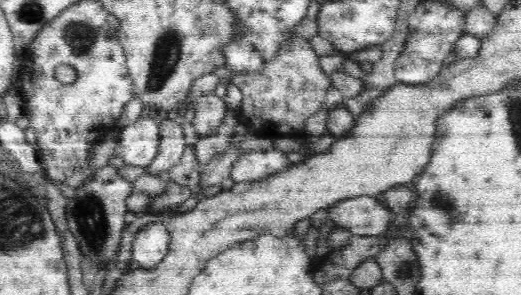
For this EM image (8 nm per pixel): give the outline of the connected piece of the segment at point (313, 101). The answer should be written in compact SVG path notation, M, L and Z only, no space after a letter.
M295 36L289 42L283 43L283 47L265 65L263 71L259 71L259 73L237 73L228 79L243 92L240 107L241 117L252 127L252 133L255 137L264 138L276 133L291 133L292 131L303 132L305 121L317 111L325 108L325 97L332 82L330 77L321 69L319 59L320 56L313 50L311 43L306 38Z

